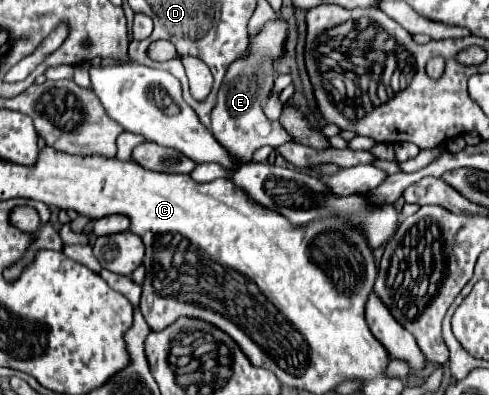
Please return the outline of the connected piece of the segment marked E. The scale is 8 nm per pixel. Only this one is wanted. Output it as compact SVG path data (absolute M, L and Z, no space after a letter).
M277 19L267 23L265 29L251 39L251 53L243 61L231 63L227 77L223 81L223 89L219 91L219 103L211 113L211 133L213 137L227 149L229 155L235 157L237 163L249 163L253 153L263 147L279 147L287 141L293 141L291 135L279 125L271 123L263 113L263 101L267 101L273 81L277 77L277 61L283 55L283 43L287 35L287 23Z

